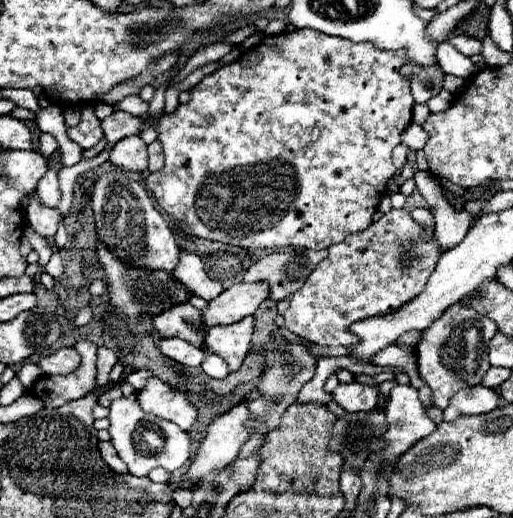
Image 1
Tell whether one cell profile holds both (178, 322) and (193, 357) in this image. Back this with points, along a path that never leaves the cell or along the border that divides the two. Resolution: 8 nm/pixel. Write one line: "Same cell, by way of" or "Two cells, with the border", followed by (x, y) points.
Two cells, with the border (161, 338), (177, 337), (180, 339), (185, 339), (186, 341), (193, 343), (194, 345), (203, 346)

